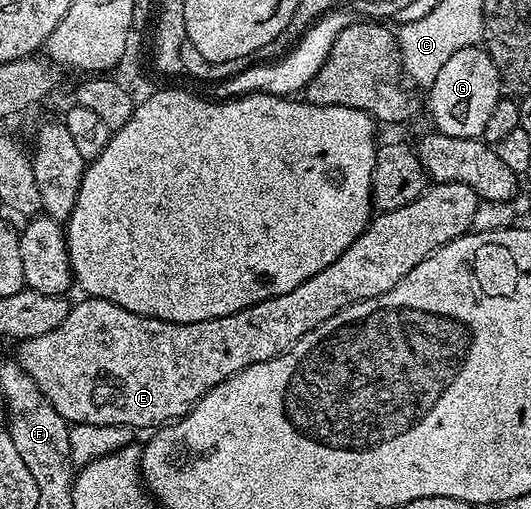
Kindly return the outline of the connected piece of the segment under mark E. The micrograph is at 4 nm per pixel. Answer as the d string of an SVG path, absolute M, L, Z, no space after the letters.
M441 182L432 185L417 200L401 208L376 213L361 236L353 240L353 244L345 248L345 252L341 252L329 268L317 272L317 276L309 276L309 280L305 280L305 284L297 284L293 292L261 300L249 308L241 308L241 312L213 320L177 324L134 314L104 298L80 297L80 302L72 305L69 316L65 316L53 332L45 332L36 338L24 338L18 343L18 364L22 370L29 372L29 376L33 376L33 384L45 392L49 404L53 404L53 408L57 408L69 424L127 425L134 428L166 426L174 419L184 418L199 403L201 396L217 388L217 384L240 374L253 364L268 362L270 358L285 353L301 336L325 324L329 316L337 316L337 312L349 308L354 302L389 292L389 288L413 272L413 268L417 268L417 264L421 264L421 260L428 258L434 250L440 250L454 238L468 233L474 227L471 225L475 222L479 206L481 199L473 188L469 188L469 184Z

